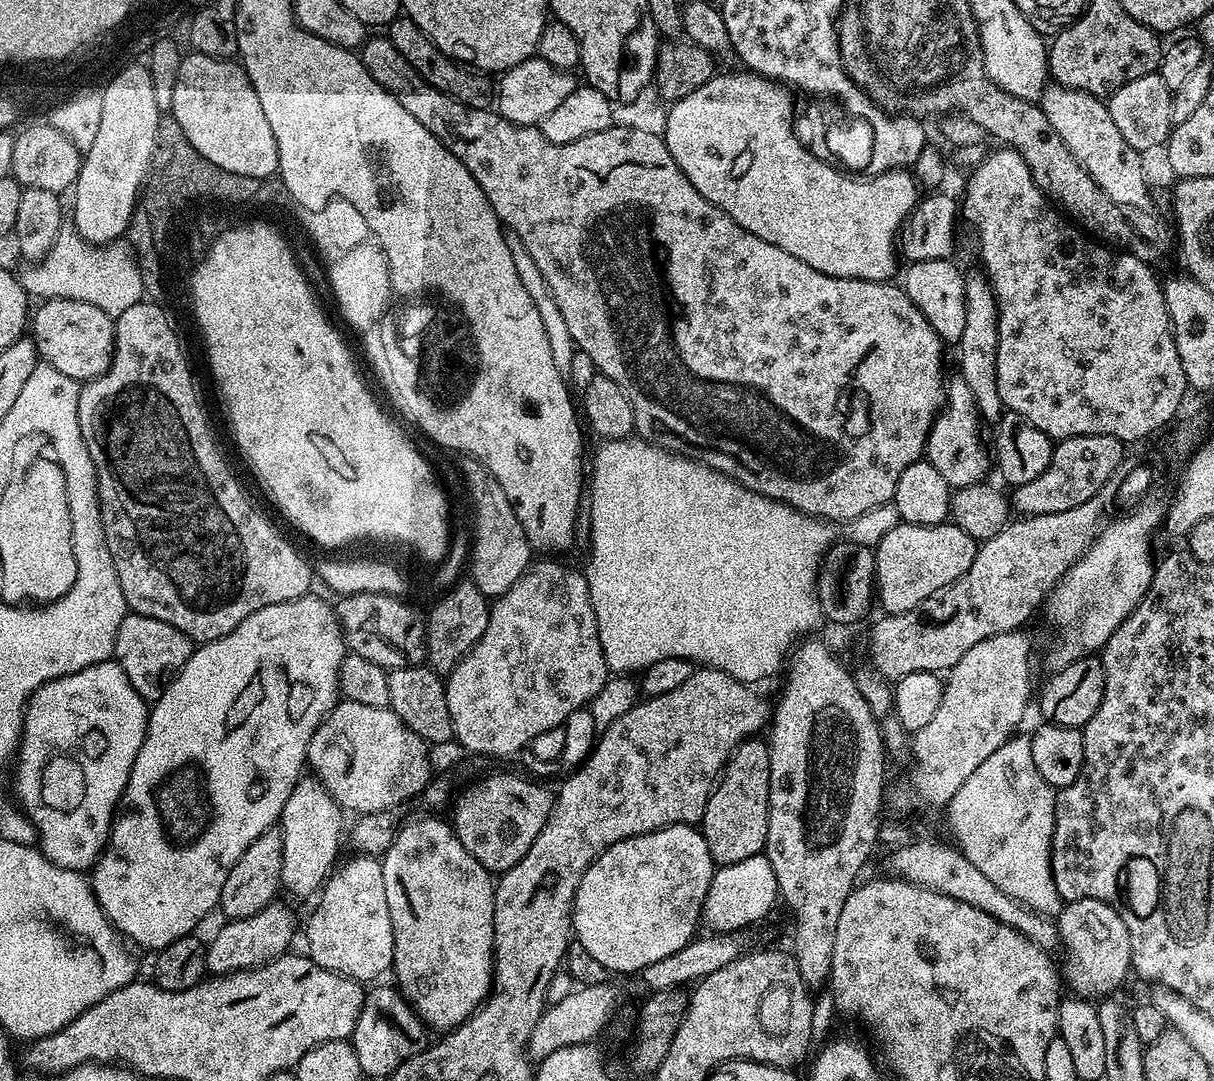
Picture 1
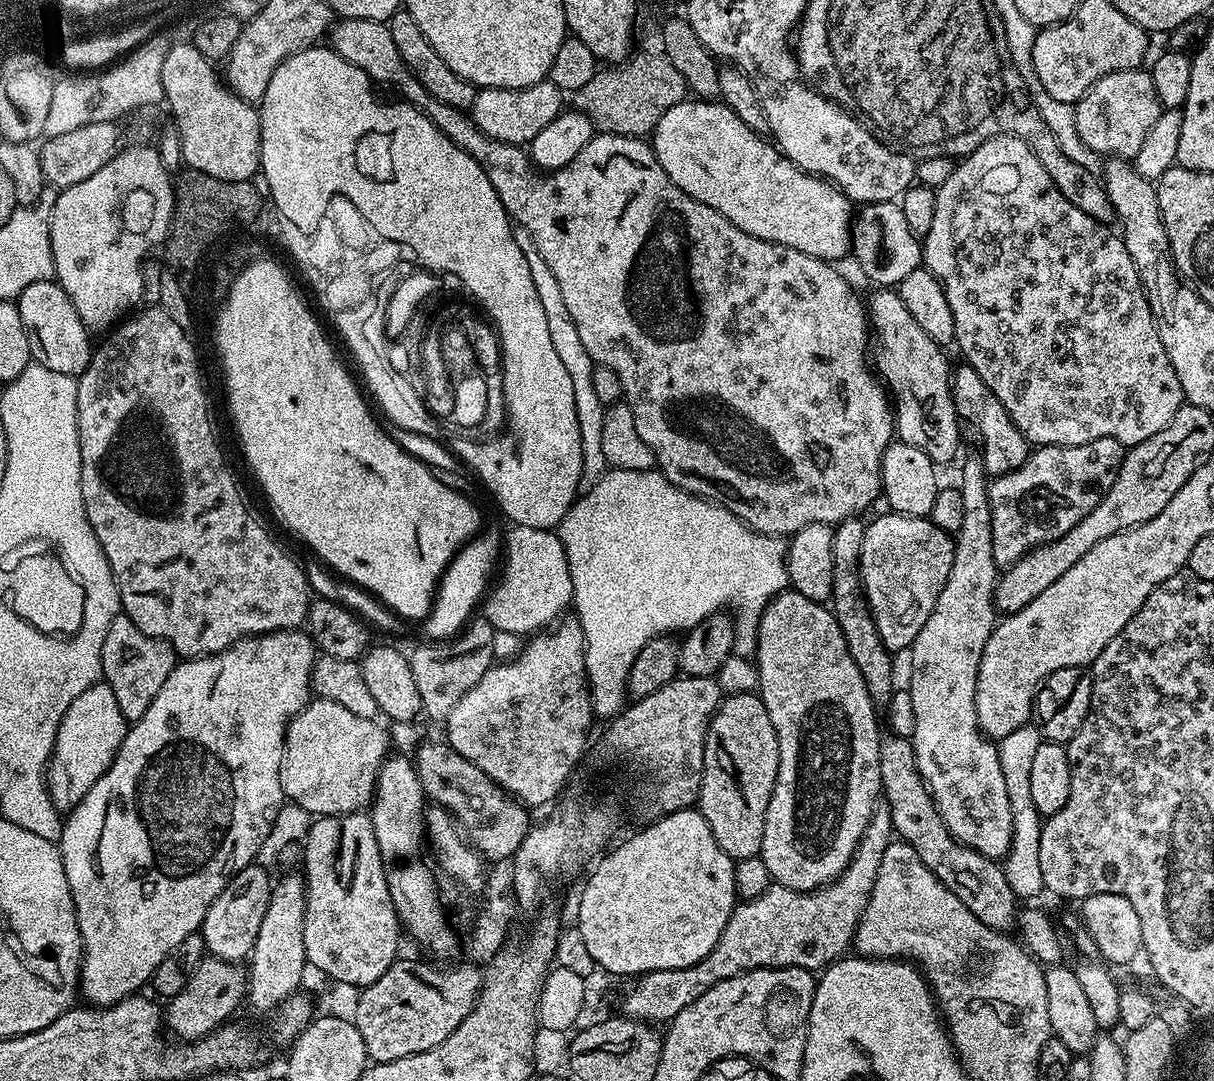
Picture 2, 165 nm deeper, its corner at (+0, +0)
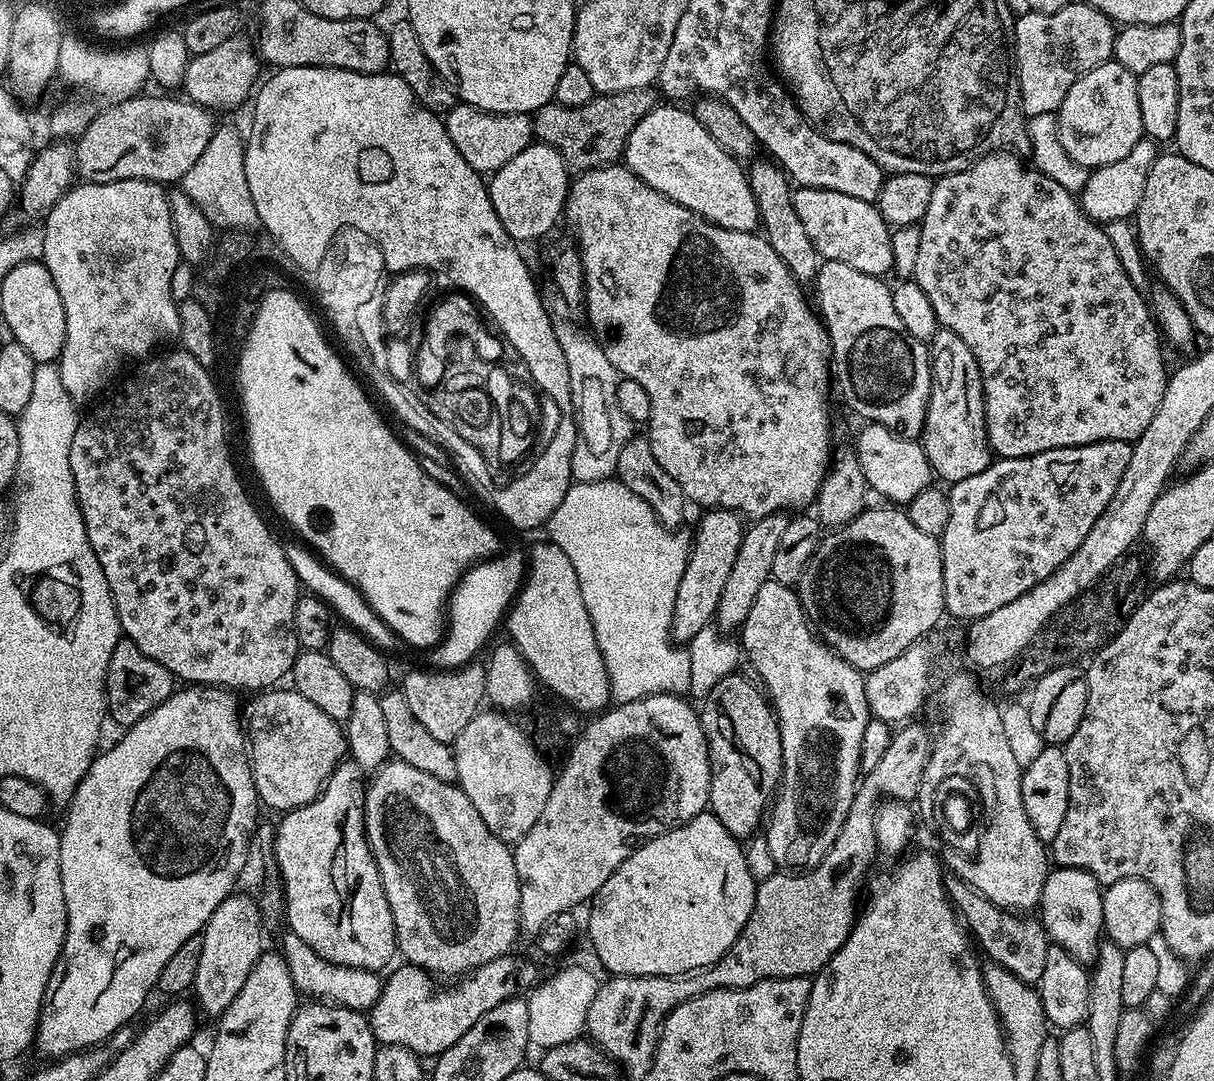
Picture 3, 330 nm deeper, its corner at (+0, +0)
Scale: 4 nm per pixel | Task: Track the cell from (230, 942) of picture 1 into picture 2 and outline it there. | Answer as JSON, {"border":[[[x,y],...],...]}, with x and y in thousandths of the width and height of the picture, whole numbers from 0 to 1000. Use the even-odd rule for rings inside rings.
{"border":[[[172,883],[166,888],[153,912],[145,921],[141,922],[142,929],[137,932],[137,951],[152,964],[165,962],[182,950],[194,936],[197,929],[202,928],[204,920],[204,901],[200,891],[194,888],[181,888]]]}

